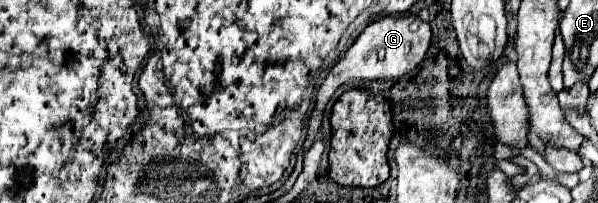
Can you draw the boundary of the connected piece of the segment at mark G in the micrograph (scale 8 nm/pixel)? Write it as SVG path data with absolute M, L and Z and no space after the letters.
M385 16L373 24L369 24L361 36L355 40L355 44L347 50L345 58L339 60L333 70L327 74L323 84L317 90L317 102L309 118L309 128L307 128L307 138L303 144L303 150L311 148L313 138L321 126L321 114L333 96L333 92L343 86L345 82L353 80L397 80L411 72L423 58L431 42L431 28L429 22L421 20L419 16Z

